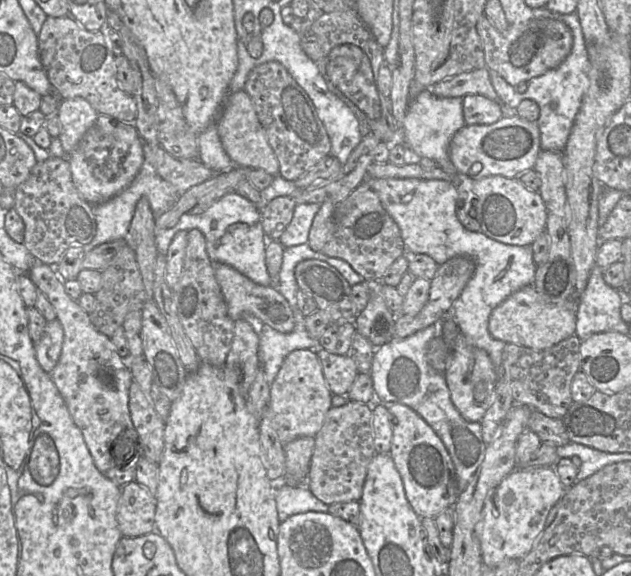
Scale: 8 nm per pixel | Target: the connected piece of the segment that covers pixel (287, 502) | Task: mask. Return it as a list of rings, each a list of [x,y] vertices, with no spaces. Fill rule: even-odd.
[[[286,483],[275,484],[275,501],[280,523],[299,513],[309,511],[328,512],[329,506],[317,499],[307,485],[292,487]]]

